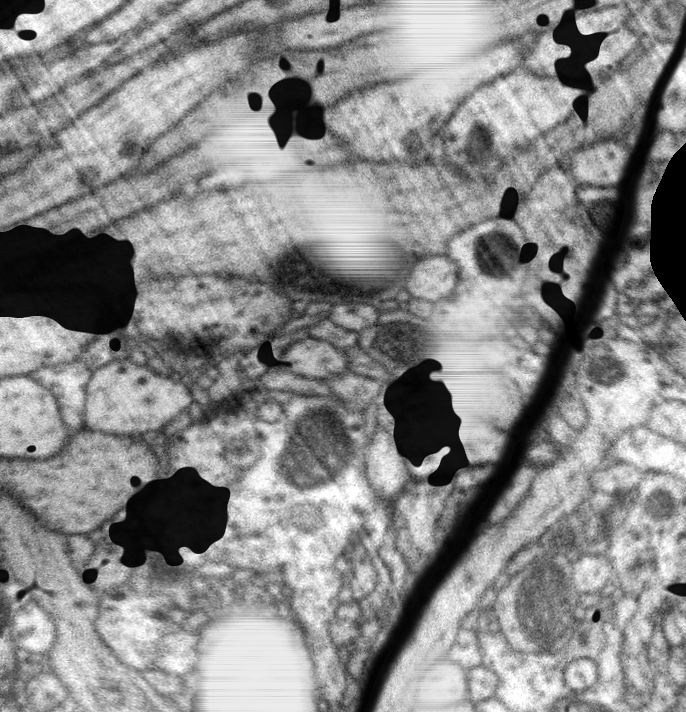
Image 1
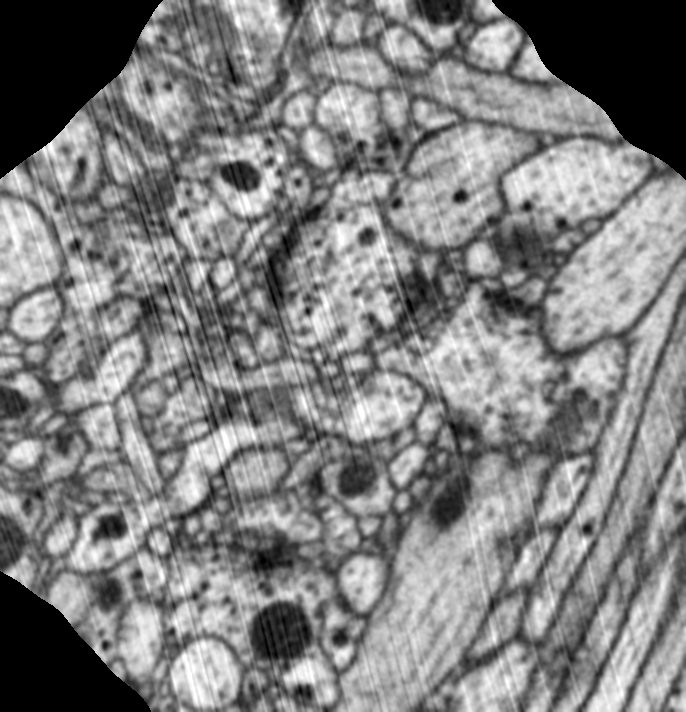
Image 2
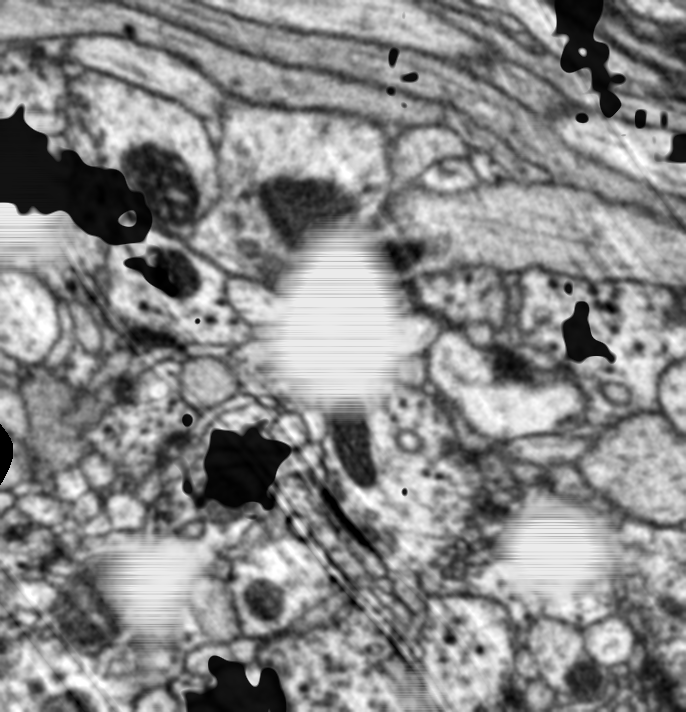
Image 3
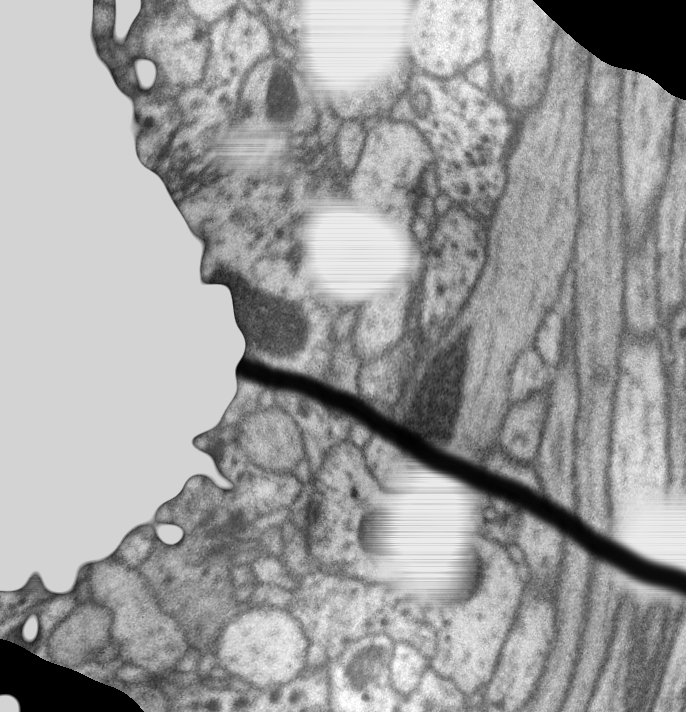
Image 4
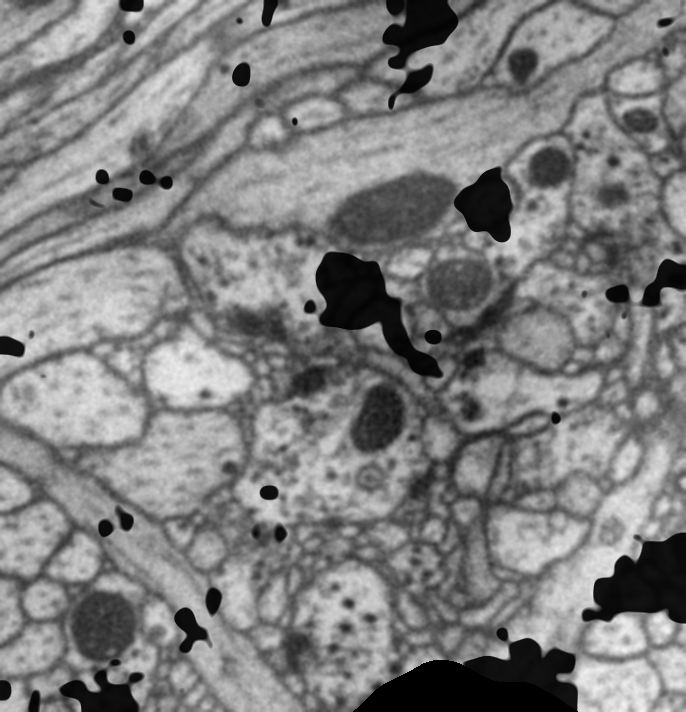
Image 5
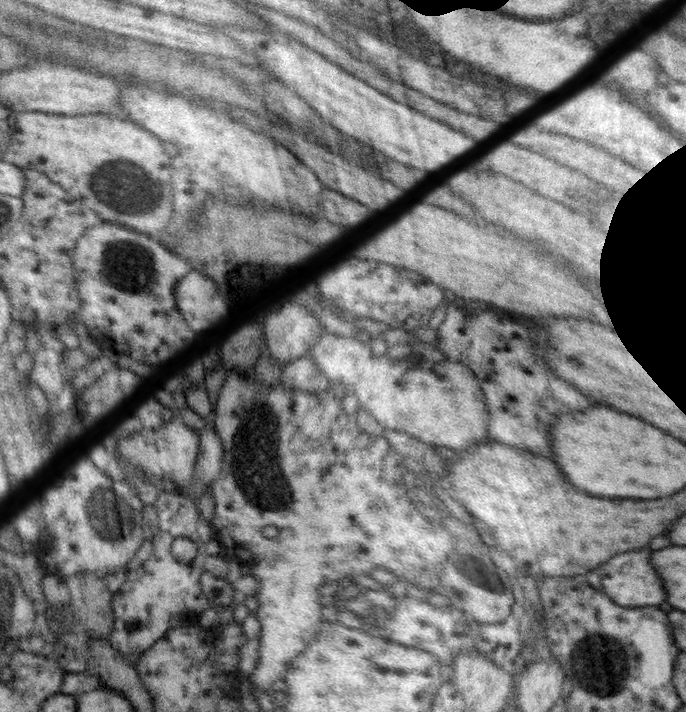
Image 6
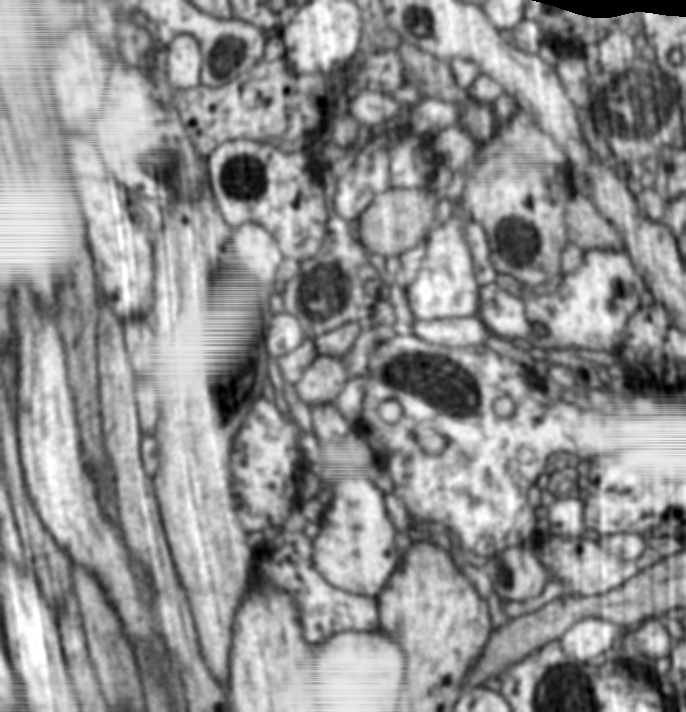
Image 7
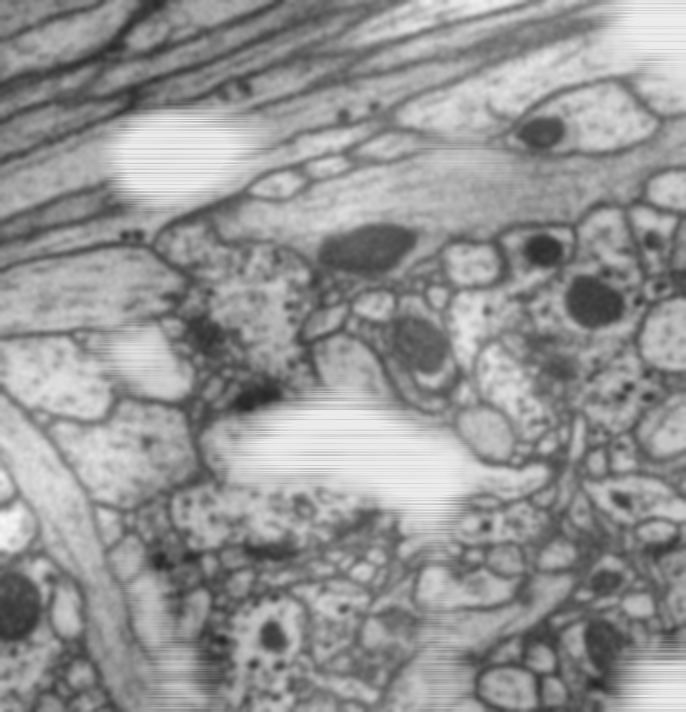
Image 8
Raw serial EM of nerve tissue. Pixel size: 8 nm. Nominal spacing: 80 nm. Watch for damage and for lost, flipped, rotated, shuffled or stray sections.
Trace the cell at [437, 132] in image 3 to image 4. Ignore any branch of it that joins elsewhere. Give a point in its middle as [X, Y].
[521, 430]

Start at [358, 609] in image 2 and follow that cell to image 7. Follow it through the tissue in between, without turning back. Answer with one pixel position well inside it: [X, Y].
[256, 249]

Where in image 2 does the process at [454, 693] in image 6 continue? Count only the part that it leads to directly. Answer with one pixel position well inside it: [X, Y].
[316, 146]

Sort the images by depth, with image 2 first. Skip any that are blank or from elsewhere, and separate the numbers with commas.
2, 8, 5, 1, 7, 6, 4, 3

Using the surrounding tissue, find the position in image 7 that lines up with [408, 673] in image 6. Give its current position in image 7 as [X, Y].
[611, 514]

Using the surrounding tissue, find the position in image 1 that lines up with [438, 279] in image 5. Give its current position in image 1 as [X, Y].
[389, 335]

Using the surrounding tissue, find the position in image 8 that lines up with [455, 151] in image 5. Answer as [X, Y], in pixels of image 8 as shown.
[432, 203]

